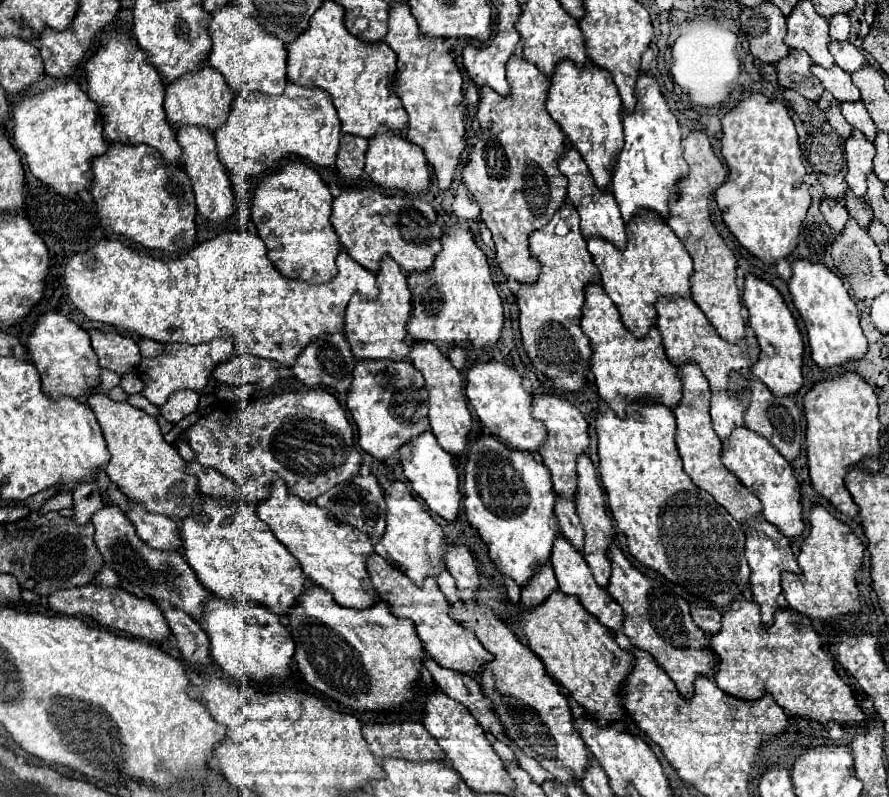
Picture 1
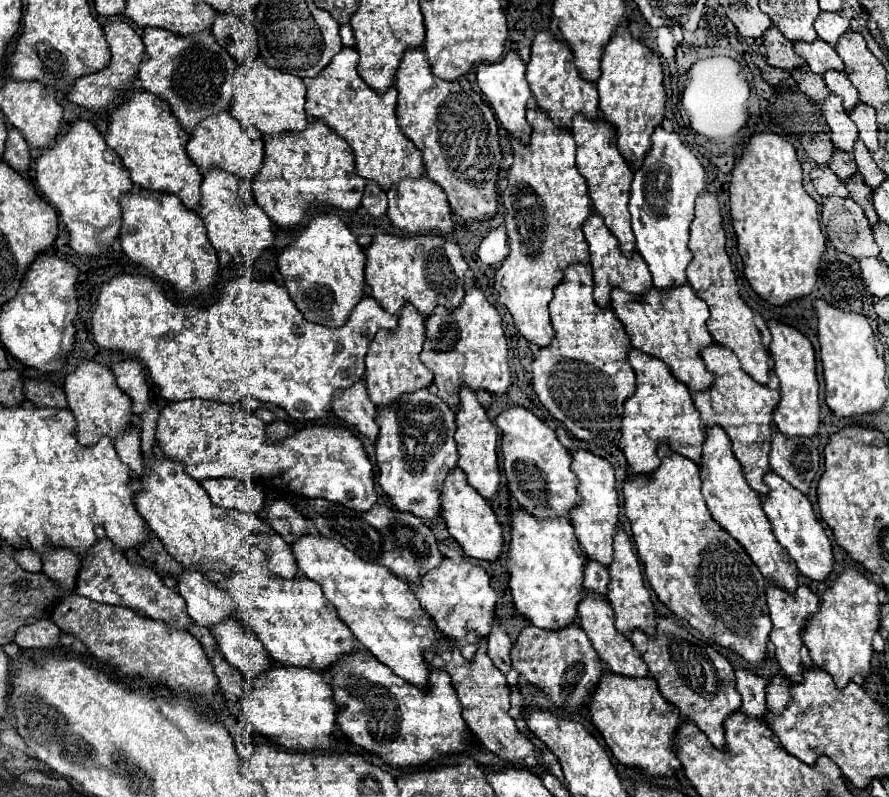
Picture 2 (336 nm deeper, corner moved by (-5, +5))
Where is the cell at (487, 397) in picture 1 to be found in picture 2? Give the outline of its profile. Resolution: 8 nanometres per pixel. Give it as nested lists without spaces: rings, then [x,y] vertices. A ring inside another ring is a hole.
[[[523,406],[505,408],[495,418],[495,424],[501,430],[501,452],[507,484],[519,506],[527,508],[537,518],[567,516],[573,504],[579,502],[577,476],[571,470],[571,454],[557,440],[555,430]]]

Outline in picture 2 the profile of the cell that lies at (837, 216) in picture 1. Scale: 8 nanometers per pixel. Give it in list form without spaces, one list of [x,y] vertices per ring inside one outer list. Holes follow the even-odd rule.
[[[817,166],[811,170],[811,180],[815,184],[815,190],[827,198],[827,196],[841,196],[847,198],[849,192],[845,188],[845,184],[827,168],[827,166]]]

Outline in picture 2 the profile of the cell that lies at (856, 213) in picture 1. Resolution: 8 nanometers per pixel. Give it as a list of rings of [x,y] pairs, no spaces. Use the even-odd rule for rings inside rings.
[[[835,150],[835,156],[829,162],[829,168],[841,178],[841,180],[849,180],[857,174],[857,166],[855,166],[855,158],[853,154],[845,154],[841,150]]]

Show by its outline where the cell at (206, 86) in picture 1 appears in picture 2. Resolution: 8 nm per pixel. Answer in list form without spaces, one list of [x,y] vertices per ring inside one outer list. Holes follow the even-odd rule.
[[[225,110],[225,112],[213,114],[209,118],[203,118],[195,126],[195,130],[191,132],[189,142],[187,142],[187,154],[201,170],[217,166],[225,172],[235,174],[241,180],[251,180],[251,176],[255,176],[263,164],[263,138],[261,138],[259,130],[251,130],[251,134],[247,134],[243,130],[243,126],[239,124],[239,120],[235,120]]]

